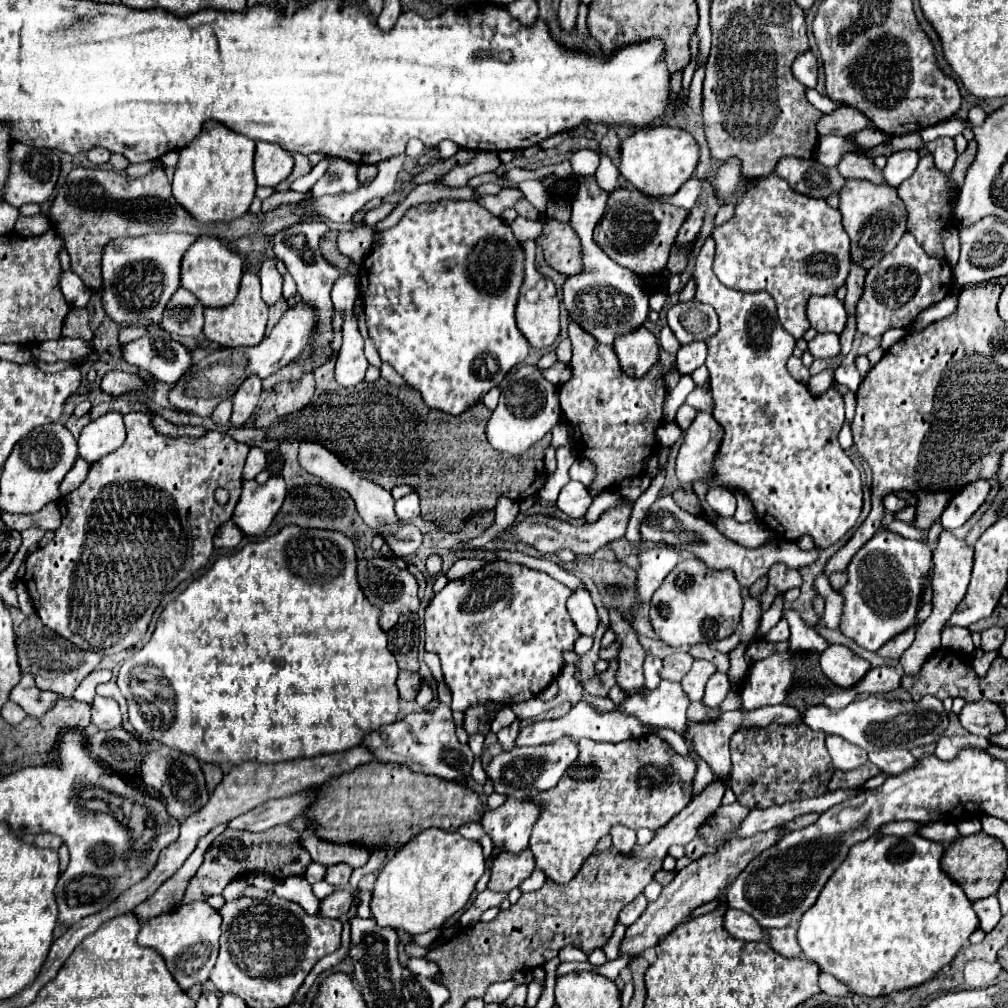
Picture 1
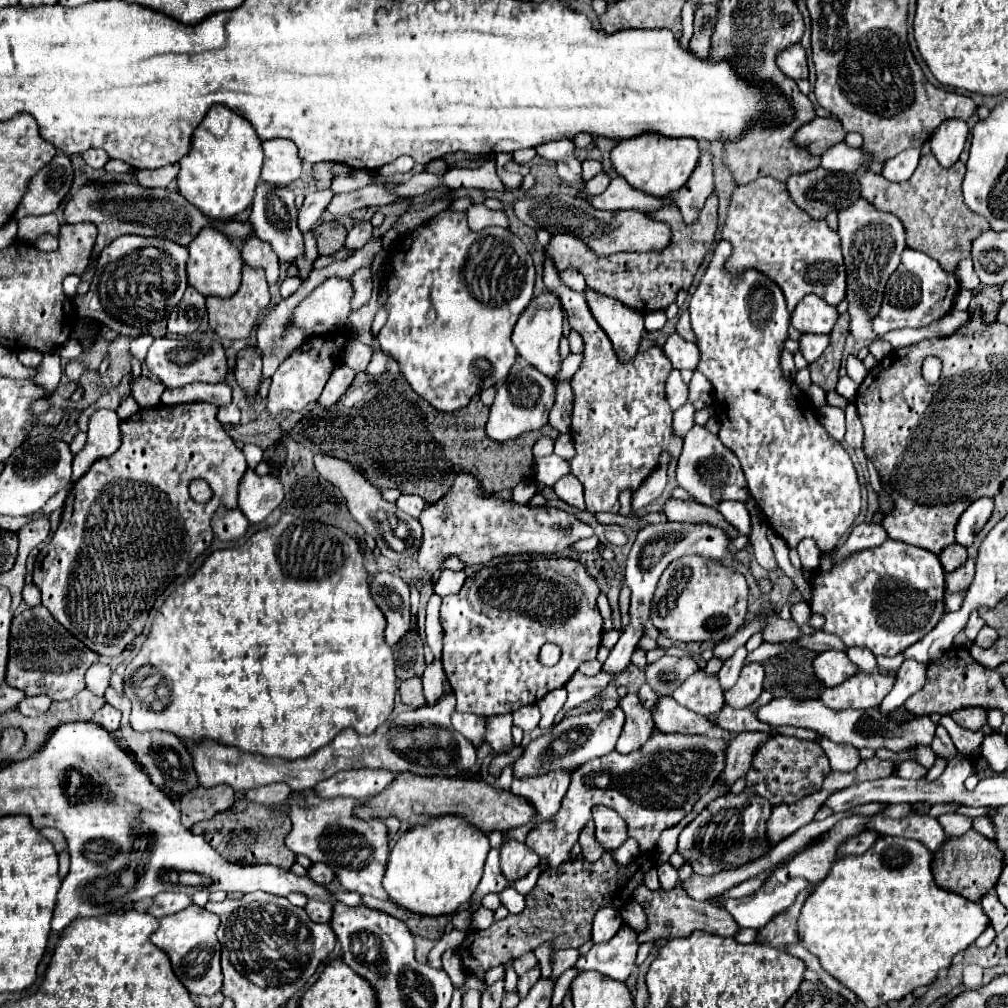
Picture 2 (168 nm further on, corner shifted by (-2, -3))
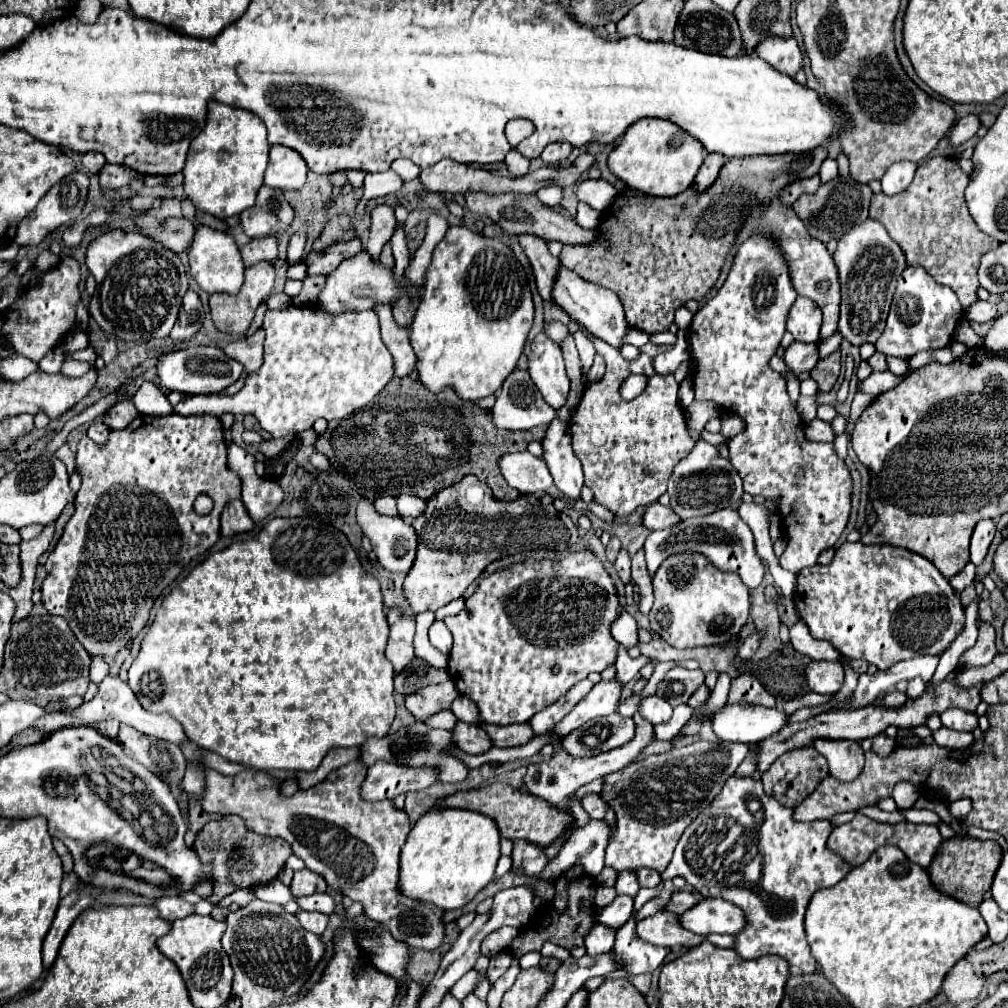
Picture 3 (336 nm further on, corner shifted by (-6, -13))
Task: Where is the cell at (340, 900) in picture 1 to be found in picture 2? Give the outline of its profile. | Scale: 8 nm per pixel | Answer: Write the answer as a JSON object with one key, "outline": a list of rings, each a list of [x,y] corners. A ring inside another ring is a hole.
{"outline":[[[308,901],[308,903],[304,905],[304,909],[306,909],[306,913],[310,915],[310,919],[316,921],[316,923],[328,923],[330,917],[332,917],[332,907],[330,907],[330,903]]]}

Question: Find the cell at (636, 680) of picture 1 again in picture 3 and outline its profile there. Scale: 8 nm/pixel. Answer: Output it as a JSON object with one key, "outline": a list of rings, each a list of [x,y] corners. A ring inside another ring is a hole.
{"outline":[[[624,549],[618,553],[618,557],[616,557],[616,561],[614,561],[614,567],[616,567],[622,583],[628,585],[628,583],[632,581],[632,579],[630,579],[630,555],[628,555]]]}

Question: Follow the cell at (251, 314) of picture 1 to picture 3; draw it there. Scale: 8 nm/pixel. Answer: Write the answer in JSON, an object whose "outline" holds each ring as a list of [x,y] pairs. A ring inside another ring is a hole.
{"outline":[[[258,263],[246,269],[246,281],[238,295],[210,295],[210,313],[218,331],[244,337],[258,305],[270,295],[274,267]]]}

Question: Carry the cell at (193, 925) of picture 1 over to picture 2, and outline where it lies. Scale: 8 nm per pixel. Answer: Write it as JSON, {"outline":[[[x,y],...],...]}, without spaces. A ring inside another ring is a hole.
{"outline":[[[190,905],[180,913],[166,915],[160,919],[160,927],[150,935],[150,941],[160,947],[172,961],[172,969],[190,995],[214,995],[222,989],[222,967],[220,967],[220,943],[216,939],[220,919],[208,913],[204,907]]]}

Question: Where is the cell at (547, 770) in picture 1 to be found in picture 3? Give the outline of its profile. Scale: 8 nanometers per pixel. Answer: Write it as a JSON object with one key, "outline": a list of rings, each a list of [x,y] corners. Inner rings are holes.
{"outline":[[[612,713],[608,717],[600,717],[598,721],[590,721],[590,725],[582,725],[582,729],[570,733],[570,737],[562,741],[562,749],[572,757],[588,757],[622,747],[630,739],[632,721],[620,713]]]}

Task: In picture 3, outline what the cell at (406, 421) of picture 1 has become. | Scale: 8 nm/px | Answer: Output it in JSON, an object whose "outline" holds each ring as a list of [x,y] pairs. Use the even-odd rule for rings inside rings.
{"outline":[[[396,377],[390,381],[390,385],[386,385],[386,389],[382,389],[378,401],[374,401],[370,409],[362,409],[362,413],[352,413],[342,421],[330,421],[326,433],[316,439],[316,451],[324,453],[330,459],[332,467],[340,475],[344,475],[362,497],[370,501],[382,495],[418,495],[428,501],[432,493],[438,493],[452,483],[458,483],[470,473],[476,475],[480,481],[486,481],[486,485],[494,491],[496,499],[514,501],[518,493],[516,489],[510,489],[506,481],[502,481],[502,473],[498,473],[498,457],[506,453],[526,451],[528,443],[536,437],[542,437],[538,433],[546,433],[546,429],[546,425],[534,427],[530,431],[496,429],[492,425],[490,411],[476,407],[476,403],[458,399],[454,391],[446,389],[442,393],[430,393],[422,389],[422,383],[416,377]]]}

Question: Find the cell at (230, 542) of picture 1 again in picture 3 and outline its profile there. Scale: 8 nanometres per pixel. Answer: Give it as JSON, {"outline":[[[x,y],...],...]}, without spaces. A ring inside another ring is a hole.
{"outline":[[[232,501],[226,505],[226,509],[222,511],[222,521],[220,521],[220,533],[222,537],[232,537],[236,533],[244,533],[250,531],[254,527],[254,523],[250,521],[246,507],[242,505],[242,501]]]}

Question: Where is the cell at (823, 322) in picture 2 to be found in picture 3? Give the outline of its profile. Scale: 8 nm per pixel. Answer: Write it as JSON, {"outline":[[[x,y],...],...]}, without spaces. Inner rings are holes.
{"outline":[[[798,297],[788,313],[788,331],[796,341],[818,343],[820,341],[820,325],[822,311],[808,297]]]}

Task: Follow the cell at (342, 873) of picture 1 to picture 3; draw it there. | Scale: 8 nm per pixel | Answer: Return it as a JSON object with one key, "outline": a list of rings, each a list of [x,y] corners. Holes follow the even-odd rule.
{"outline":[[[302,869],[302,871],[296,871],[294,873],[294,879],[292,879],[292,893],[294,895],[312,895],[316,891],[326,891],[326,881],[322,875],[310,871],[310,869]]]}

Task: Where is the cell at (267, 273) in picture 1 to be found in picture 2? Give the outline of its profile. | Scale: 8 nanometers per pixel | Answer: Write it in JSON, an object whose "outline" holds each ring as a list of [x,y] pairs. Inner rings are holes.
{"outline":[[[254,235],[248,237],[248,239],[244,239],[242,259],[250,267],[262,267],[266,271],[268,283],[274,283],[278,279],[280,261],[278,261],[274,249],[270,247],[270,243],[266,243],[266,241],[262,241],[262,239],[254,237]]]}

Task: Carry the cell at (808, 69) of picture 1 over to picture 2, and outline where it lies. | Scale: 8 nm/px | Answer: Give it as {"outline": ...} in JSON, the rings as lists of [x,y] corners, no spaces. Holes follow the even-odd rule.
{"outline":[[[794,43],[780,51],[776,55],[776,65],[780,71],[784,71],[786,77],[790,79],[808,79],[808,63],[806,63],[806,53],[800,43]]]}

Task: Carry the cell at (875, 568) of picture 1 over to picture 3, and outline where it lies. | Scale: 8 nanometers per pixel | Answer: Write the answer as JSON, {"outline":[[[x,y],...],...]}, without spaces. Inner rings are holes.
{"outline":[[[842,543],[836,549],[830,565],[816,563],[810,569],[798,573],[796,585],[796,609],[802,621],[808,625],[810,635],[832,643],[844,657],[866,659],[878,669],[890,669],[902,659],[916,655],[938,655],[948,649],[954,637],[964,627],[964,607],[958,593],[950,587],[948,579],[926,557],[892,547],[892,545],[864,545]]]}

